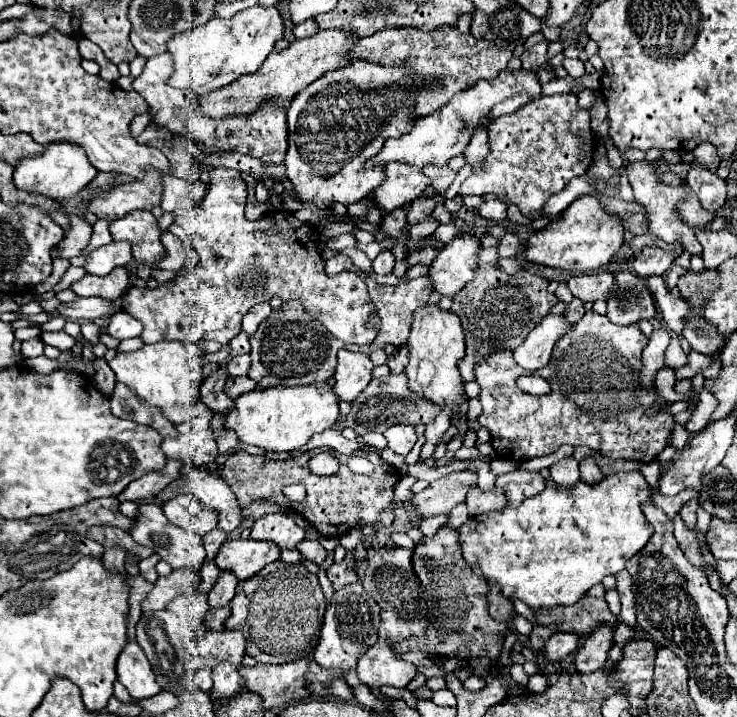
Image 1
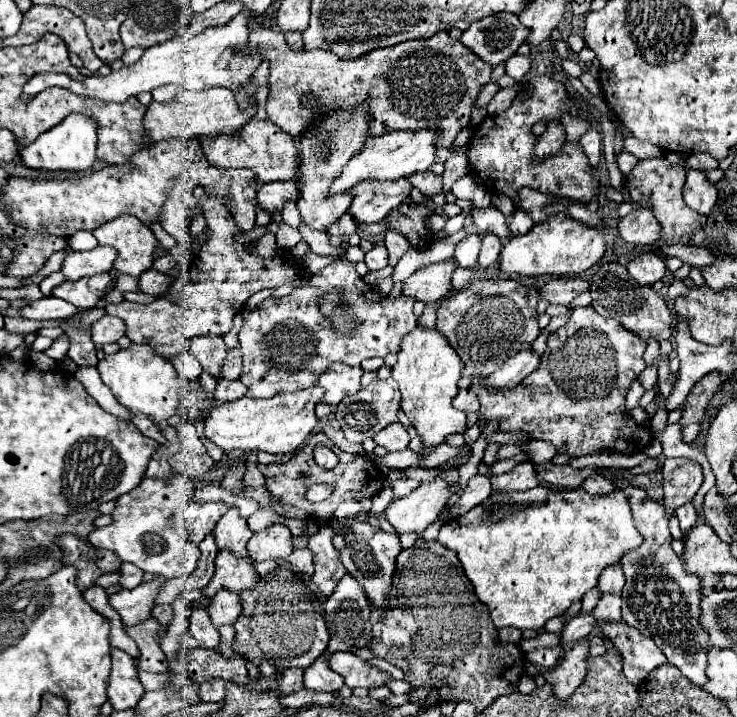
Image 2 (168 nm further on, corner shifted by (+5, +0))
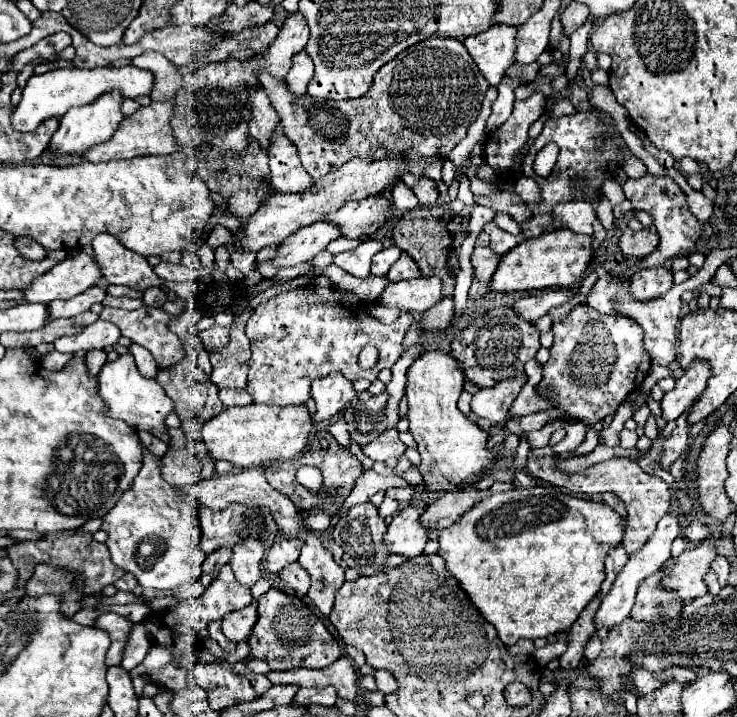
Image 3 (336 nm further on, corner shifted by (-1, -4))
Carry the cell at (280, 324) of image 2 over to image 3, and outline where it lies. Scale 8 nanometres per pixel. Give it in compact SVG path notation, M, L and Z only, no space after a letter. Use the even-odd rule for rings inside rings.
M300 286L282 292L258 304L246 322L246 336L252 348L246 392L254 404L288 406L304 404L310 396L310 384L328 372L342 372L352 382L360 378L372 382L382 368L392 368L404 354L402 342L412 320L412 312L402 312L396 322L382 324L368 314L366 302L352 292L340 292L338 286ZM366 344L378 348L378 362L372 370L362 370L358 364L358 354Z

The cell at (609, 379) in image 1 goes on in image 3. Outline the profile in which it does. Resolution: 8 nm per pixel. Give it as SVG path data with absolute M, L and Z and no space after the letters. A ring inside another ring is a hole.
M576 306L568 318L556 322L554 330L554 346L550 348L550 360L544 364L544 378L536 386L536 392L548 402L556 402L556 410L564 414L564 420L578 420L586 426L594 426L602 418L616 412L616 408L628 400L628 396L642 386L650 370L650 356L642 346L642 328L636 326L634 320L626 320L626 316L600 316L594 308Z

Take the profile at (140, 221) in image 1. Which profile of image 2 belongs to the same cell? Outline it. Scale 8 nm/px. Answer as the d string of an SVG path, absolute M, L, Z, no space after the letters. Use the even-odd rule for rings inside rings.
M120 216L120 218L116 218L116 220L108 222L108 224L102 224L92 234L98 238L98 244L116 248L118 256L114 260L114 270L118 274L128 274L128 276L140 278L142 272L152 268L152 256L154 256L154 250L156 250L156 238L154 238L152 230L148 226L138 222L138 218L134 218L134 216Z

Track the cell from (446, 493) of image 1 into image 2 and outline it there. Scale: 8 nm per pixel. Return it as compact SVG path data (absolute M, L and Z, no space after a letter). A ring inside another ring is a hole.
M444 480L422 482L408 496L392 500L384 516L394 526L396 534L422 534L438 518L440 510L446 508L448 494Z

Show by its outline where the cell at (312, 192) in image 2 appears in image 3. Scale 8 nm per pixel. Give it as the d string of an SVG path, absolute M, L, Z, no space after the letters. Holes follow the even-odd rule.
M318 222L318 224L304 226L284 240L284 244L280 246L280 250L274 258L274 264L278 268L286 268L286 266L294 266L300 262L308 262L318 252L322 252L332 240L336 240L340 236L342 236L342 232L336 224Z

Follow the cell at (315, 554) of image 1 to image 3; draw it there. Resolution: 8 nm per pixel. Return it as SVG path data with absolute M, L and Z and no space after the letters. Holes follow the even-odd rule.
M298 562L288 564L288 566L280 572L280 578L296 592L296 596L304 598L304 596L308 594L308 588L310 588L310 574L308 574Z

